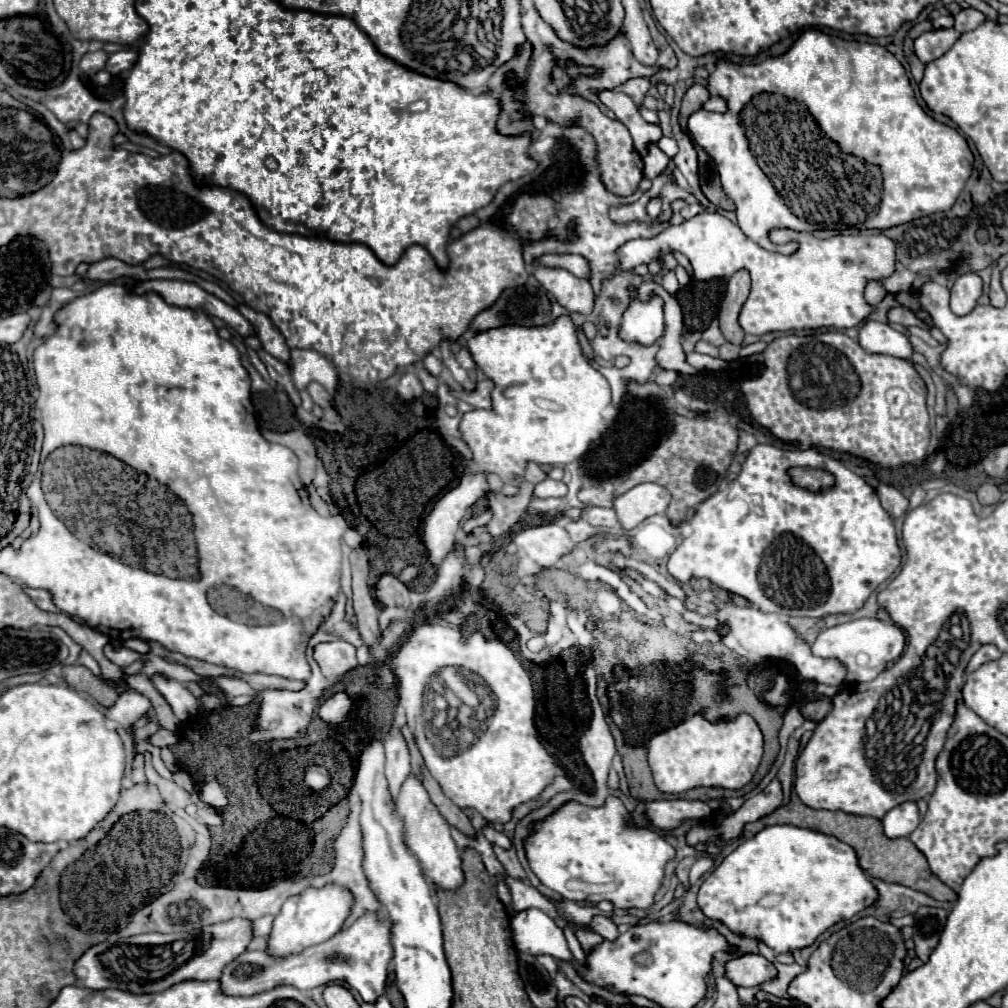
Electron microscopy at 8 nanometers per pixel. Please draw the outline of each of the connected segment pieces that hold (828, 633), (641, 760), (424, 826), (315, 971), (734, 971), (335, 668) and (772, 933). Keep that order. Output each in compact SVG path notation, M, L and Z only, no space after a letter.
M860 618L820 632L810 650L820 658L836 658L846 668L846 682L870 682L902 654L904 644L904 634L898 626L876 618Z
M624 746L630 748L630 752L624 752L622 762L624 762L624 774L628 778L628 786L630 786L630 794L636 800L658 800L664 798L664 794L654 786L648 762L646 762L646 748L644 746Z
M410 774L406 778L406 784L402 784L402 788L400 788L396 802L398 802L398 812L402 814L404 824L406 824L406 842L410 846L410 850L416 854L416 858L420 860L430 886L450 888L450 890L458 888L464 878L462 868L460 868L460 850L450 836L448 822L442 818L438 808L432 804L422 780L418 780L414 774Z
M366 912L348 930L338 932L324 944L306 948L302 954L274 958L266 952L244 952L222 970L218 982L226 996L254 996L284 984L310 990L320 984L344 982L348 988L358 990L364 1002L376 1002L376 998L384 994L386 988L390 958L390 922L386 914Z
M742 954L726 962L726 978L736 986L758 986L774 976L774 964L760 954Z
M344 640L320 642L314 646L314 660L318 662L322 674L328 678L328 684L340 680L340 676L358 666L356 646Z
M766 826L754 838L730 852L722 864L702 882L698 906L710 918L726 924L734 934L764 942L776 952L792 952L810 946L838 920L848 920L876 900L870 876L858 866L856 852L834 836L796 826Z

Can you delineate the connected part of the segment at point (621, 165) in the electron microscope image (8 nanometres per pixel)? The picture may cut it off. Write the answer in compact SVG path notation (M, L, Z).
M544 50L538 58L530 60L528 66L528 74L526 74L526 82L524 82L524 102L526 102L526 110L530 114L544 114L560 124L570 124L572 120L578 120L584 128L588 128L588 132L592 132L592 136L598 142L598 162L602 168L602 180L606 184L608 190L628 196L638 188L638 182L642 180L642 156L636 152L630 132L628 128L618 122L618 120L610 120L608 116L604 116L598 106L594 106L592 102L586 102L578 96L570 96L570 94L558 94L552 96L546 92L546 82L550 78L554 70L554 58L548 50Z

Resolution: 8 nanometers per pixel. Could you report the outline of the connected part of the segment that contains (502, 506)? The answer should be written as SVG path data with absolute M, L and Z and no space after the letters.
M524 484L524 488L514 494L514 496L504 496L500 492L490 492L488 496L490 502L490 510L492 510L492 520L486 524L490 536L496 540L504 534L510 532L510 528L514 524L520 522L520 518L524 516L530 498L532 498L532 486Z

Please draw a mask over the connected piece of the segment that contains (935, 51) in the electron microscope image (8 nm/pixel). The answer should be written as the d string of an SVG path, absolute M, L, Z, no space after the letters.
M954 28L930 30L930 32L924 32L922 36L916 38L914 52L924 64L928 64L928 62L940 58L944 52L948 52L958 38L960 38L960 32Z

